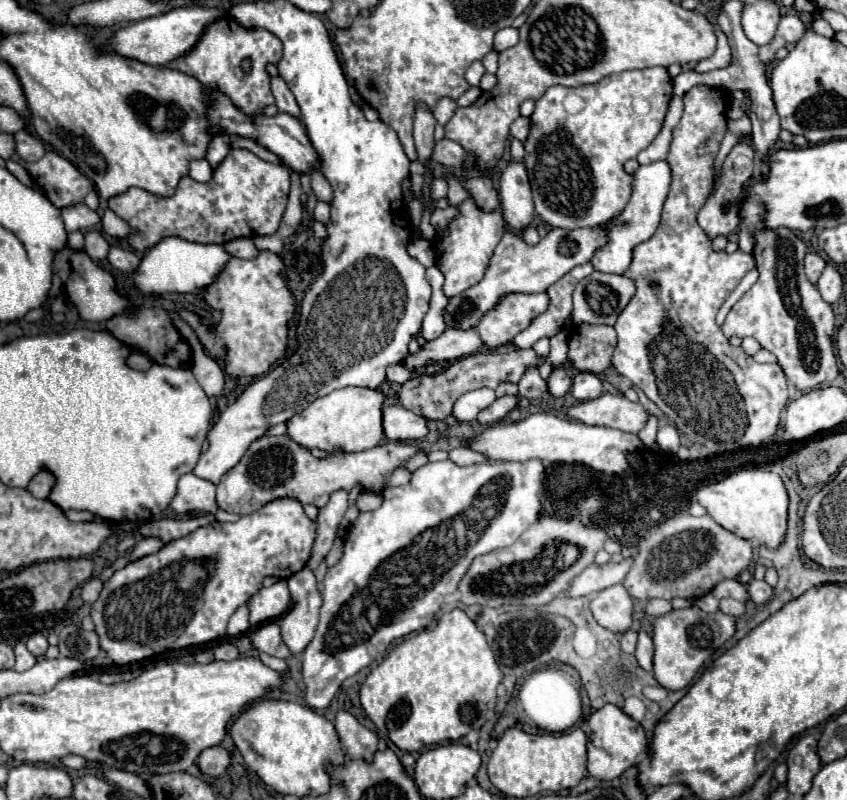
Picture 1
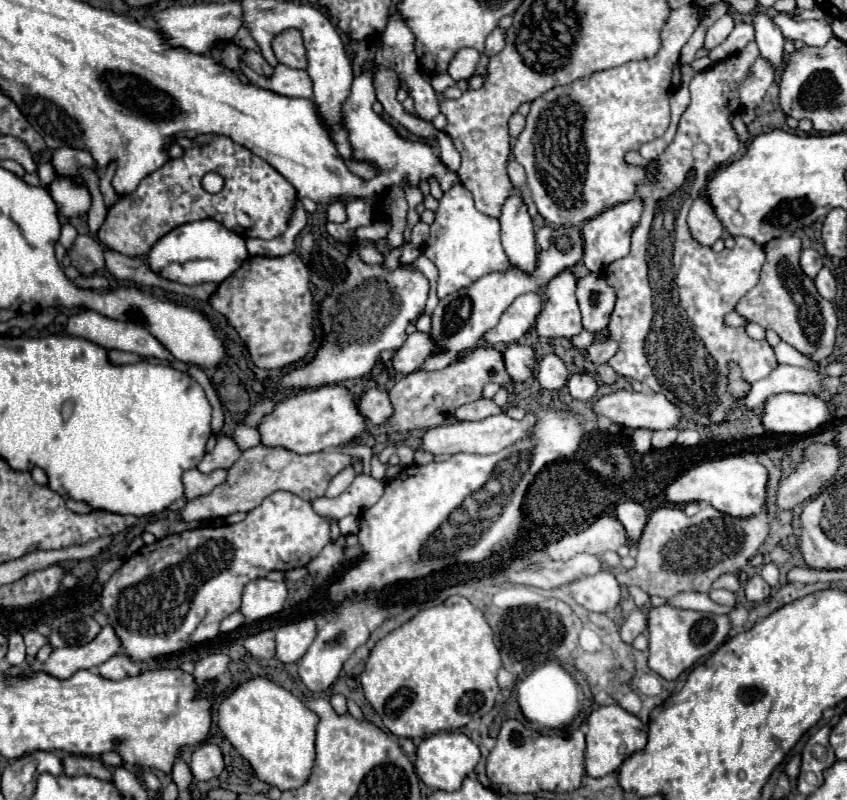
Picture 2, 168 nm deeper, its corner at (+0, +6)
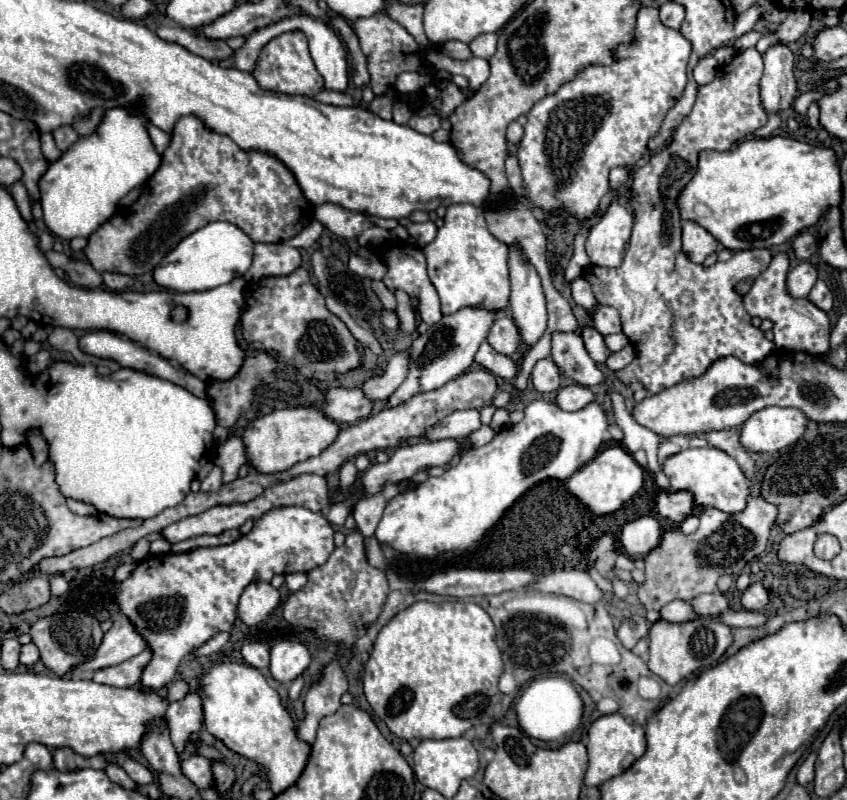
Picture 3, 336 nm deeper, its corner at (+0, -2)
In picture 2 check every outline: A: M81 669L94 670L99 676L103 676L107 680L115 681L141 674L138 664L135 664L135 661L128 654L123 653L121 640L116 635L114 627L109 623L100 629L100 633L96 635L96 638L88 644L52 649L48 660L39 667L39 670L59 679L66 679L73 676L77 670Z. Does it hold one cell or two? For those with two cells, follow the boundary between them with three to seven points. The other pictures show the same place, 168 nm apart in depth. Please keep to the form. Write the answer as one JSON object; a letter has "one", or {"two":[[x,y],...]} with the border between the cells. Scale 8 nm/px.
{"A":{"two":[[122,653],[118,652],[112,655],[93,669]]}}

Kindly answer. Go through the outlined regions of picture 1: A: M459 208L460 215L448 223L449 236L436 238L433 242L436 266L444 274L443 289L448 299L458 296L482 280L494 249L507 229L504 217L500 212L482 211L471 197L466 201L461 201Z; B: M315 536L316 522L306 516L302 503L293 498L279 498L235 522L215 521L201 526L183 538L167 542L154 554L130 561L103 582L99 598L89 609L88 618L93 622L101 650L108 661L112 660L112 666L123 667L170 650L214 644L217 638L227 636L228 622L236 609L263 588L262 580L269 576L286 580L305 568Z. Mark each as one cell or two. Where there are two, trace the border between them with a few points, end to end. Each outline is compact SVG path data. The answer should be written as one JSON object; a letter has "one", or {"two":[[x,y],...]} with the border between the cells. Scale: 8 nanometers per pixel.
{"A":"one","B":"one"}

